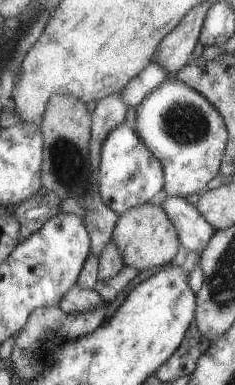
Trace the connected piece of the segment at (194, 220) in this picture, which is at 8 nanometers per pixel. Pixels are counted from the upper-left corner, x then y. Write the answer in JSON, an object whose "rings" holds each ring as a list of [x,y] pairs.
{"rings":[[[163,194],[161,199],[165,211],[177,225],[183,253],[185,251],[197,252],[201,258],[217,231],[215,226],[212,226],[212,223],[202,216],[197,205],[190,204],[186,197]]]}

